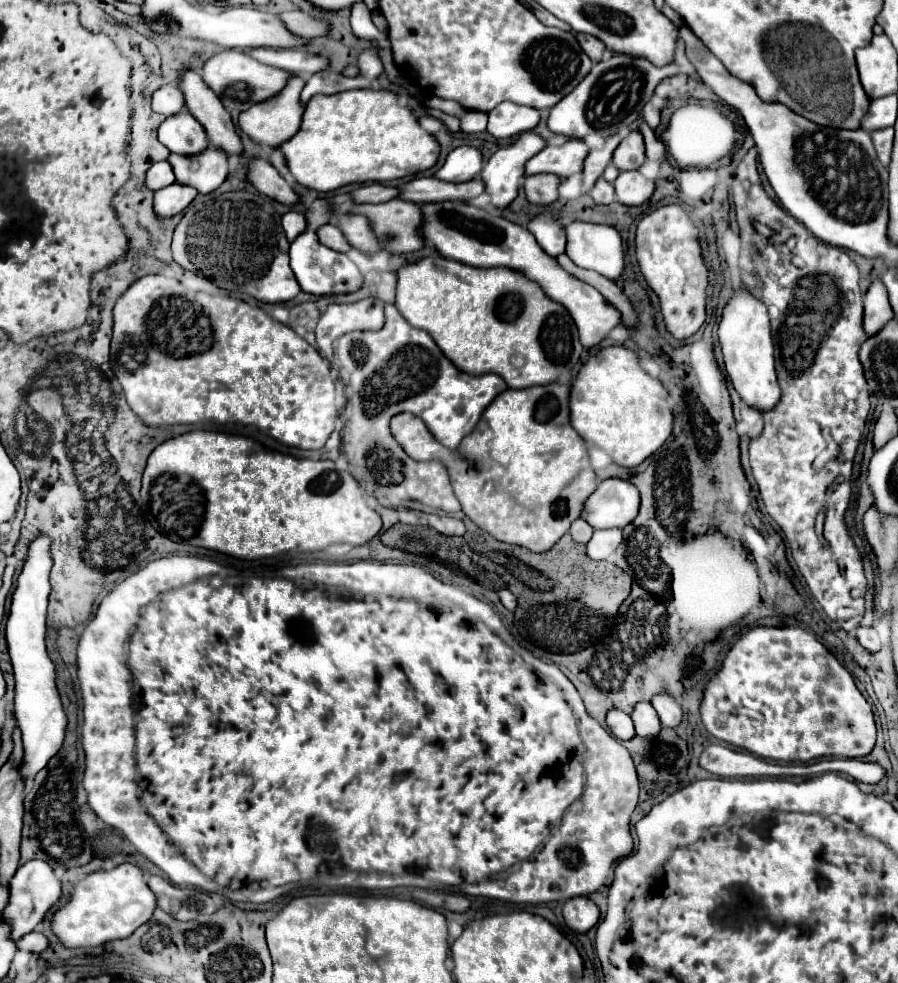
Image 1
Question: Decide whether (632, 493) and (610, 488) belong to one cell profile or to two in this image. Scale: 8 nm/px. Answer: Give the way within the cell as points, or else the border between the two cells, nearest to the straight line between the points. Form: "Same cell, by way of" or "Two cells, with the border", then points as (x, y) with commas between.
Same cell, by way of (621, 489)

